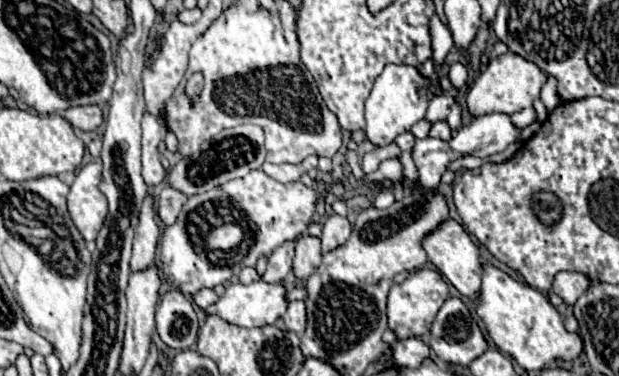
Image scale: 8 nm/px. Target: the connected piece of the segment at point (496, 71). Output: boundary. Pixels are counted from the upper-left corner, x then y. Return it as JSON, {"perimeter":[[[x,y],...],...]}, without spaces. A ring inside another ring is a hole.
{"perimeter":[[[506,53],[492,59],[484,73],[474,81],[468,91],[468,111],[472,117],[482,117],[484,113],[516,113],[520,109],[532,107],[538,99],[540,89],[546,81],[546,75],[530,61],[522,59],[516,53]]]}

